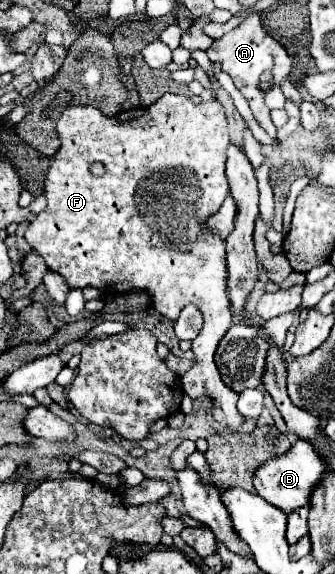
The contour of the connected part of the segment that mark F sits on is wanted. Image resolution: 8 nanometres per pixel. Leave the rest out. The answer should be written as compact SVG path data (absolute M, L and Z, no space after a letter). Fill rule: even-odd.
M162 95L162 97L160 97L154 105L150 105L150 107L138 107L138 109L132 109L132 111L122 111L122 113L118 113L118 115L114 115L114 117L104 117L98 109L92 109L92 107L88 107L88 109L82 109L82 107L68 107L68 109L62 113L60 121L58 121L58 135L60 135L62 145L60 145L58 153L54 155L52 165L50 165L50 169L48 169L48 173L46 173L46 179L44 179L44 195L46 195L48 205L46 205L46 209L44 209L42 213L38 213L36 219L28 225L28 229L26 229L26 233L24 233L26 241L30 243L30 247L32 247L34 251L38 251L38 253L44 257L48 269L60 273L60 275L66 279L66 283L68 283L70 287L80 287L80 289L82 289L82 287L100 287L100 289L104 289L106 293L128 293L128 291L134 291L134 289L136 289L136 291L142 289L142 291L148 291L148 293L152 295L152 305L154 305L154 309L156 309L160 315L168 317L168 319L170 319L170 287L174 287L174 313L176 313L176 315L182 311L182 307L184 307L186 303L198 305L200 311L204 313L204 327L202 327L202 331L200 331L198 336L192 341L191 349L194 353L194 365L192 365L184 375L180 375L182 389L184 389L184 393L188 393L190 397L208 395L208 397L212 399L210 411L212 411L214 421L218 421L220 425L226 425L228 429L234 429L234 431L236 431L236 429L244 423L244 417L242 417L242 415L238 413L238 409L236 409L238 395L236 395L232 389L228 389L228 387L224 385L224 381L222 381L222 377L220 377L220 373L218 373L218 369L216 369L216 363L214 363L214 351L216 351L220 339L224 337L224 333L226 333L228 327L230 327L230 309L228 309L228 307L230 307L230 301L228 301L228 297L226 297L226 275L228 275L228 271L226 271L226 253L224 253L224 241L218 239L218 235L212 235L212 233L206 235L206 233L204 233L204 221L208 219L208 215L212 215L212 213L216 213L216 211L220 209L222 201L224 201L226 195L228 195L228 179L226 179L226 175L224 175L224 161L226 161L224 151L226 151L226 147L230 145L230 141L228 141L228 129L226 129L226 115L224 115L224 109L222 109L220 101L210 99L208 103L198 103L198 105L196 105L192 99L182 97L182 95ZM92 163L102 163L102 165L104 165L104 175L102 175L102 177L94 177L94 175L90 173L90 165L92 165Z

